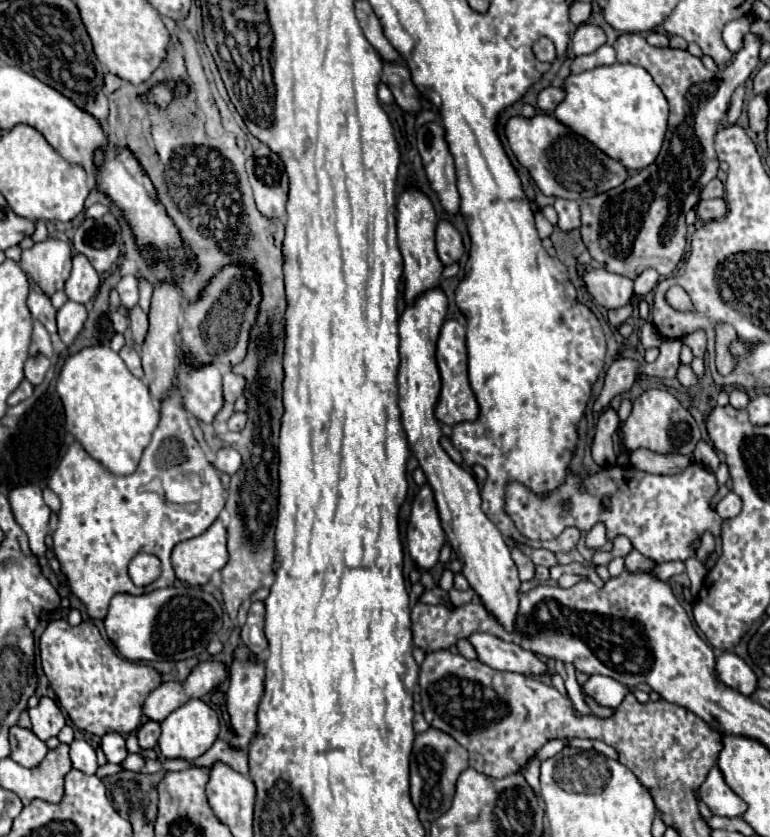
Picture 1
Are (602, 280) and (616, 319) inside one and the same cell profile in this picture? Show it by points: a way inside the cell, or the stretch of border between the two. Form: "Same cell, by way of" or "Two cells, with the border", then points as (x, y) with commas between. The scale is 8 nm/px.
Two cells, with the border (605, 311), (617, 309), (618, 307), (623, 307), (624, 305), (627, 305), (633, 296)

